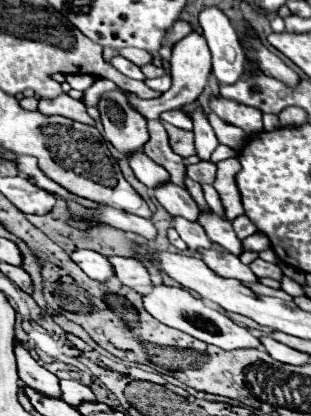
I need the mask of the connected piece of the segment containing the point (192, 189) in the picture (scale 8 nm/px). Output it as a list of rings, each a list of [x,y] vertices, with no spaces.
[[[185,177],[185,189],[191,193],[191,197],[195,199],[195,203],[201,207],[201,209],[209,209],[209,205],[205,203],[205,197],[203,197],[203,191],[201,191],[201,185],[199,183],[195,183],[193,179],[189,179],[189,177]]]

